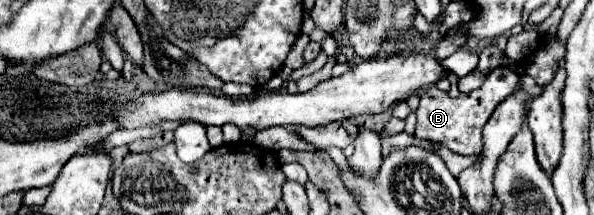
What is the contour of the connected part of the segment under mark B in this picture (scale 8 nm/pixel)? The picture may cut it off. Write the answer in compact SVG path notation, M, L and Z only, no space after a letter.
M496 68L492 70L484 84L480 88L476 88L470 94L460 94L458 98L452 98L448 92L432 86L428 90L422 92L420 98L420 106L416 110L418 116L418 124L416 124L416 138L426 138L426 140L434 140L434 142L442 142L446 144L452 152L462 154L462 156L470 156L470 154L480 154L482 152L482 128L488 122L488 118L492 116L494 108L514 92L516 84L518 84L518 74L508 70L508 68Z

